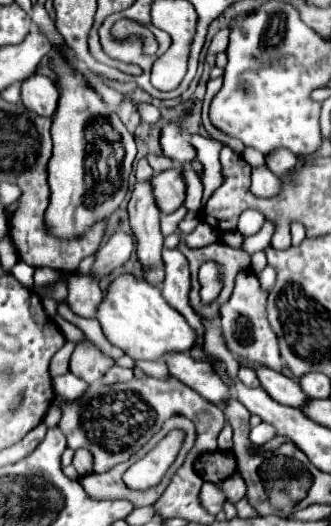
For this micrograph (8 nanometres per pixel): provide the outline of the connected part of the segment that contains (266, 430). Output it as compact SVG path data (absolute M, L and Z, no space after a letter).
M260 423L258 427L254 427L252 431L250 431L250 441L254 443L254 445L262 445L262 443L266 443L268 439L272 439L276 433L272 431L272 425L268 425L268 423Z

